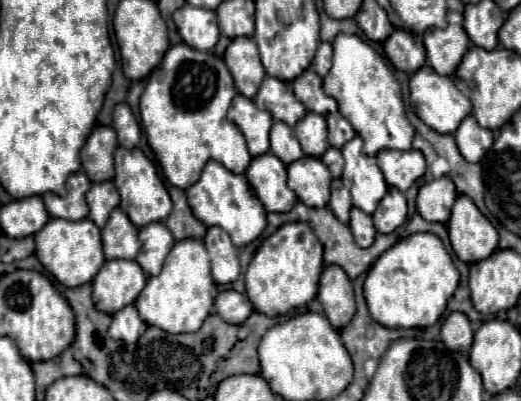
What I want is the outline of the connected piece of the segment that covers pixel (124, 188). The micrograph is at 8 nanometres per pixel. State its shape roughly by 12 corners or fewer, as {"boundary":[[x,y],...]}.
{"boundary":[[117,147],[113,183],[137,227],[173,201],[139,147]]}

